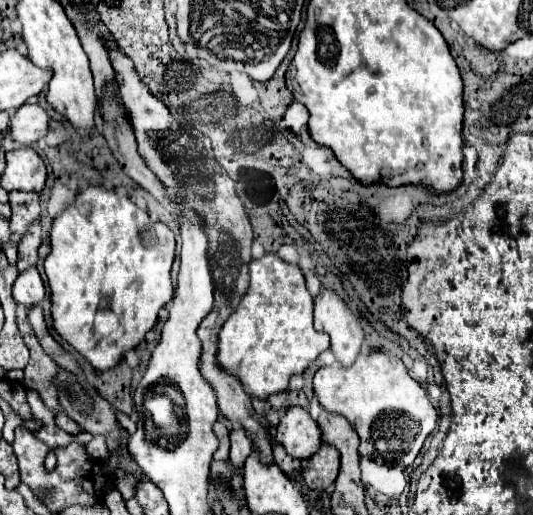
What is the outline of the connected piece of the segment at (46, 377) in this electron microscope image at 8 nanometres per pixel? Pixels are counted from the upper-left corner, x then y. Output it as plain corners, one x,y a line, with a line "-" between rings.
17,305
17,325
19,325
19,333
25,341
25,345
31,351
31,361
25,367
29,379
33,382
25,387
36,391
41,395
41,399
45,401
45,405
53,411
59,409
59,397
57,397
57,383
55,383
55,375
57,375
57,365
51,361
51,357
41,349
33,327
29,325
27,319
27,309
23,305

